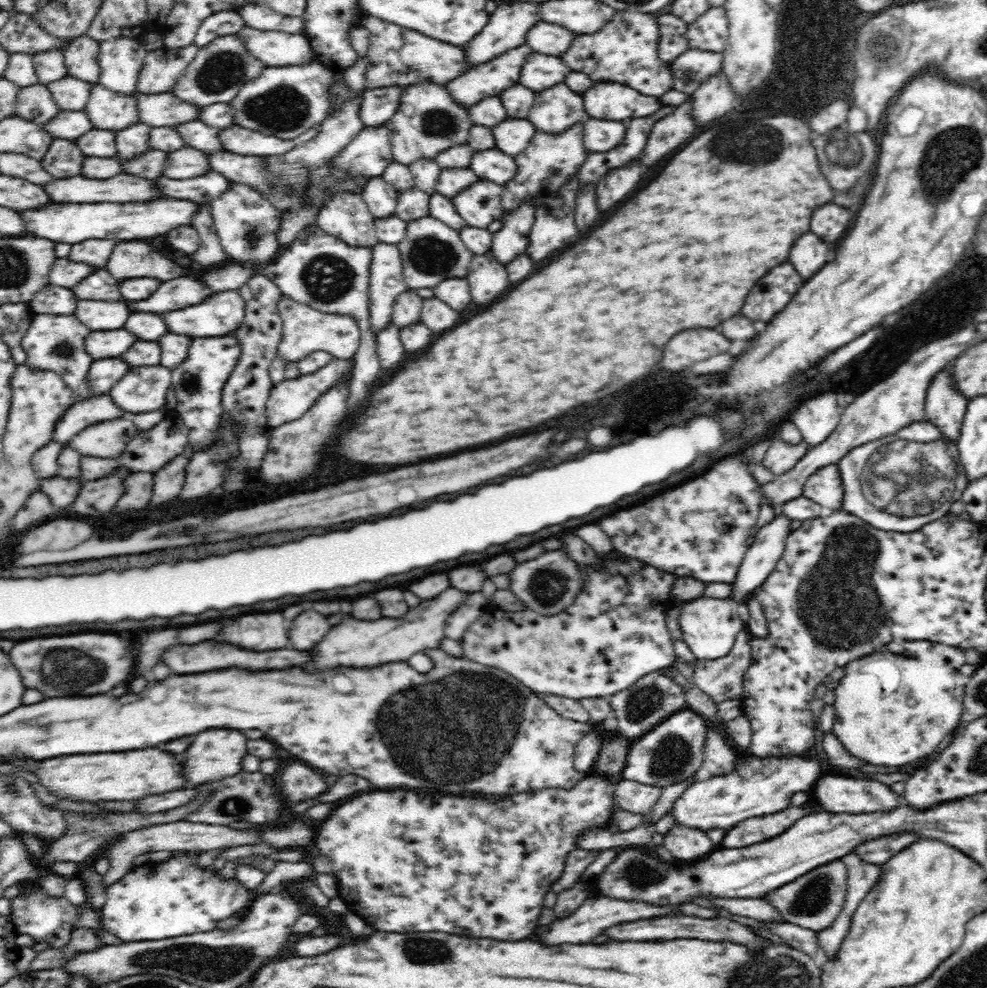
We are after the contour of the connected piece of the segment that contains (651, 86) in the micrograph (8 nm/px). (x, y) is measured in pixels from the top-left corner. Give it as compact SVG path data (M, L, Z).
M615 11L616 16L610 22L606 23L604 28L592 34L576 34L573 38L570 48L563 52L559 57L564 58L564 64L568 66L571 71L584 72L588 78L596 82L616 82L624 86L636 89L638 92L646 96L653 96L659 99L664 92L670 92L674 89L672 84L672 73L668 65L660 59L658 54L660 31L656 22L656 17L652 14L644 14L640 12L618 12Z

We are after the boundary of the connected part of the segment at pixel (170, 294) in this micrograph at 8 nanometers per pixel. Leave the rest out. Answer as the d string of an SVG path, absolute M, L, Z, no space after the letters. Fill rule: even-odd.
M176 278L170 282L160 284L160 288L146 300L142 302L126 302L132 312L142 310L142 312L170 312L170 310L180 310L184 306L200 304L204 298L212 296L213 292L208 290L202 281L190 280L190 278Z

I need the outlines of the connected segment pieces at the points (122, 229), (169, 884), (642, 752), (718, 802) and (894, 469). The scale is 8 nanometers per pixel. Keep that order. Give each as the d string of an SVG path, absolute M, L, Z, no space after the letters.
M161 198L152 202L124 204L48 204L38 210L26 210L20 216L26 222L29 235L50 238L54 242L76 244L86 239L132 240L167 235L170 230L190 225L201 204L180 199Z
M179 852L159 863L147 862L133 868L118 882L108 886L105 890L106 902L98 912L104 924L104 930L125 942L159 941L215 930L217 923L224 918L230 918L248 910L254 898L252 890L235 878L222 878L213 866L207 869L198 867L196 863L198 853L201 852Z
M686 708L670 715L662 723L642 736L631 740L628 762L621 779L640 782L649 786L666 788L680 782L692 782L695 773L703 766L703 746L707 738L707 721L703 716Z
M832 731L821 735L818 739L818 751L808 751L802 755L791 757L759 757L744 753L737 757L735 767L726 776L712 776L709 780L695 782L686 791L680 794L674 806L668 812L674 815L674 824L686 825L704 832L712 828L730 830L740 821L776 814L789 807L790 798L796 792L808 792L824 774L824 764L840 766L840 768L860 768L864 762L852 758L840 746L840 740Z
M928 420L914 421L898 430L896 434L856 447L836 462L840 471L840 481L844 487L840 510L862 518L874 528L900 533L922 530L928 522L934 522L946 516L950 505L964 494L968 482L961 470L955 448L942 438L942 431L938 431Z

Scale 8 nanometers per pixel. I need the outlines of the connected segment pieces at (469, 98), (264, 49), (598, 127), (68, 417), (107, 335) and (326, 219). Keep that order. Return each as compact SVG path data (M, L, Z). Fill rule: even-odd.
M524 42L522 46L516 46L516 48L512 48L512 50L508 49L508 52L500 54L500 56L496 56L496 58L490 58L490 60L484 62L484 64L478 64L478 66L472 67L458 78L446 83L445 86L448 92L455 98L456 102L471 107L473 104L482 101L483 98L499 96L499 94L502 94L507 88L520 83L520 71L523 68L524 61L527 60L527 56L532 52L533 50L530 46Z
M246 25L237 34L243 39L245 49L266 67L305 65L316 62L311 44L304 34L290 34L280 31L263 31Z
M588 116L583 122L583 143L590 153L612 150L624 140L627 123Z
M104 392L102 396L90 396L76 401L66 410L63 417L56 423L52 441L68 444L87 426L124 416L130 417L128 412L116 406L108 392Z
M108 330L108 332L92 332L85 338L85 350L93 358L116 358L123 355L136 342L136 338L126 330Z
M336 194L318 212L316 225L352 246L373 247L378 243L375 218L361 194Z

